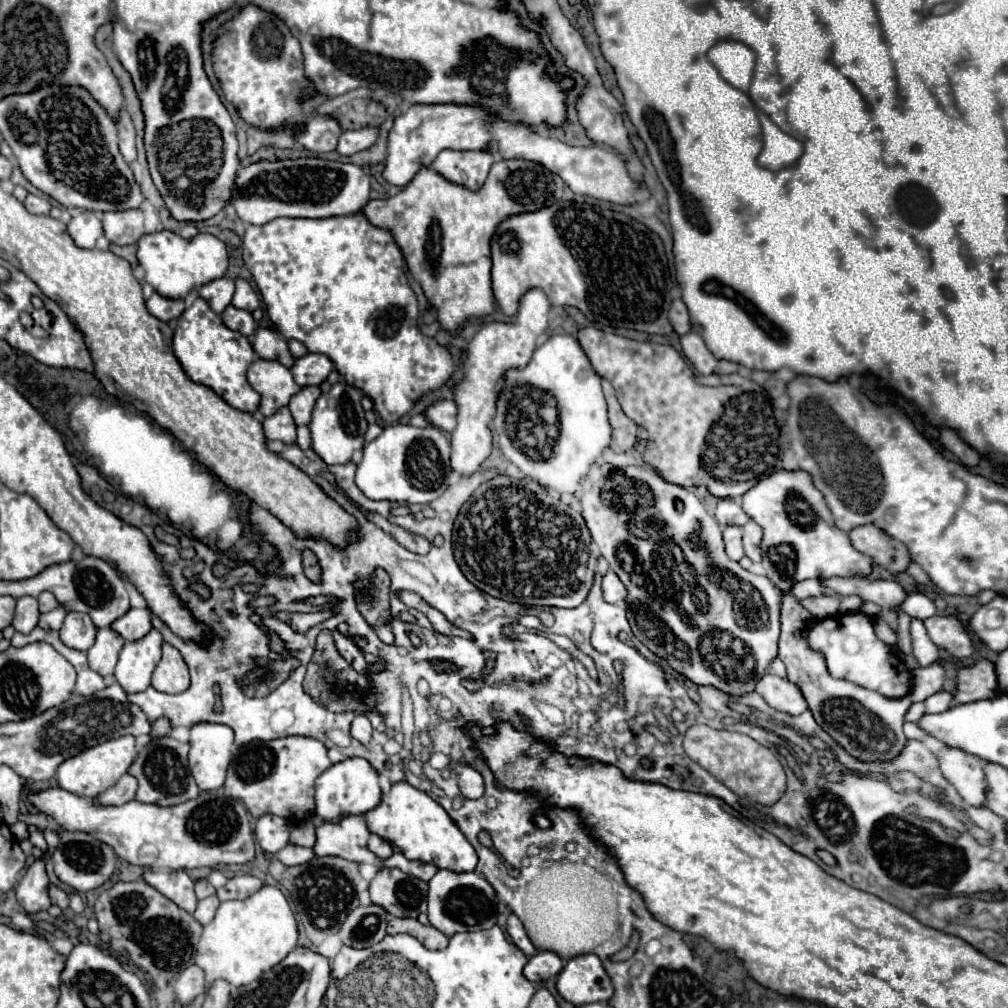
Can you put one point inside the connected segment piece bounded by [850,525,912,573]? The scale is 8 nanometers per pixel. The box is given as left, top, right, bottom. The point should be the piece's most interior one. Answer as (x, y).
(887, 552)

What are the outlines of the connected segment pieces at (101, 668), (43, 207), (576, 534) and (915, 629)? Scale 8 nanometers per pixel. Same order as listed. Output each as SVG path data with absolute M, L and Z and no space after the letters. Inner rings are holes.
M110 627L98 629L96 643L88 649L90 667L102 677L112 675L122 647L124 647L124 639L116 631L112 631Z
M28 195L24 199L24 207L30 211L30 213L36 213L36 215L48 215L52 205L48 199L44 197L38 197L38 195Z
M498 475L482 483L460 509L454 523L452 543L456 563L468 581L486 595L524 607L580 607L594 583L598 553L592 549L592 539L582 515L566 505L558 493L552 493L530 479L512 481L506 475Z
M912 619L910 623L910 634L912 639L912 655L916 657L916 661L922 667L926 667L926 665L930 665L930 663L934 663L934 661L940 659L940 651L930 641L930 637L928 637L928 633L926 633L921 620Z

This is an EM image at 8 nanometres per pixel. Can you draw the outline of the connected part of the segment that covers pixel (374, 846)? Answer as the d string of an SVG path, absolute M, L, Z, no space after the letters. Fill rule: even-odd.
M370 835L370 839L368 839L368 849L370 849L372 853L376 853L376 857L380 857L382 861L388 859L388 857L392 857L392 853L394 853L394 849L390 847L390 843L384 841L384 839L380 839L378 835Z

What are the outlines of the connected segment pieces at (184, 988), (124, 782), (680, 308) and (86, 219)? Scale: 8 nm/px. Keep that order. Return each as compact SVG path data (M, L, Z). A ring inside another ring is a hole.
M198 965L186 967L176 981L176 997L184 1007L190 1005L194 997L202 995L204 989L206 989L206 977Z
M124 775L116 785L112 785L110 789L106 789L102 795L96 795L90 801L96 801L96 805L104 805L104 807L118 807L124 805L128 801L134 799L136 793L136 779L130 775Z
M676 295L674 301L672 301L672 309L670 309L670 323L674 327L674 331L678 335L684 335L688 331L692 331L692 323L690 323L690 315L688 315L688 309L684 305L684 301Z
M82 211L70 219L68 233L78 247L92 249L96 239L102 235L102 223L94 211Z

